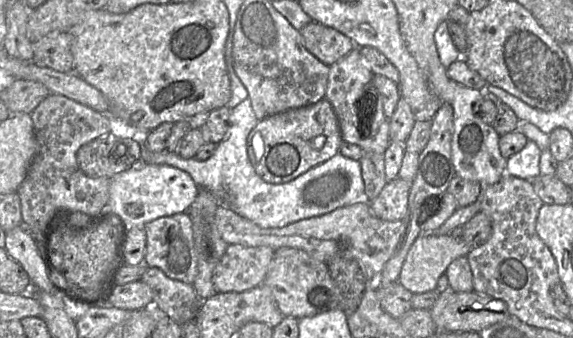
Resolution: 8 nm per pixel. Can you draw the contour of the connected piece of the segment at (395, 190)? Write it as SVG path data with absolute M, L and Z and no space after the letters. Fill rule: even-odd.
M399 177L389 181L380 194L370 202L373 214L384 221L405 221L411 182Z

